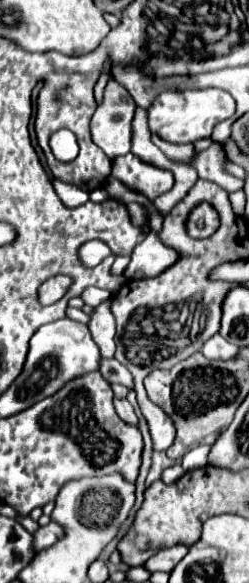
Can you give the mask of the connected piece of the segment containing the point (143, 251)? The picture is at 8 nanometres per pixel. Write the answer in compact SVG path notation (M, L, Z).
M151 209L151 233L143 239L143 243L139 243L135 247L135 251L131 255L131 261L129 261L129 265L123 273L127 281L129 279L157 277L181 259L179 251L175 251L173 247L167 247L159 239L161 221L163 221L163 217L155 209Z

